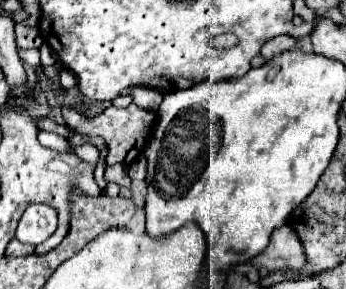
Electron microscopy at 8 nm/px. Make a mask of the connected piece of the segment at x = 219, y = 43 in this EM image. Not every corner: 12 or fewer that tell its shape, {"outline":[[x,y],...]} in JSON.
{"outline":[[222,34],[212,39],[217,49],[231,48],[238,43],[233,34]]}

